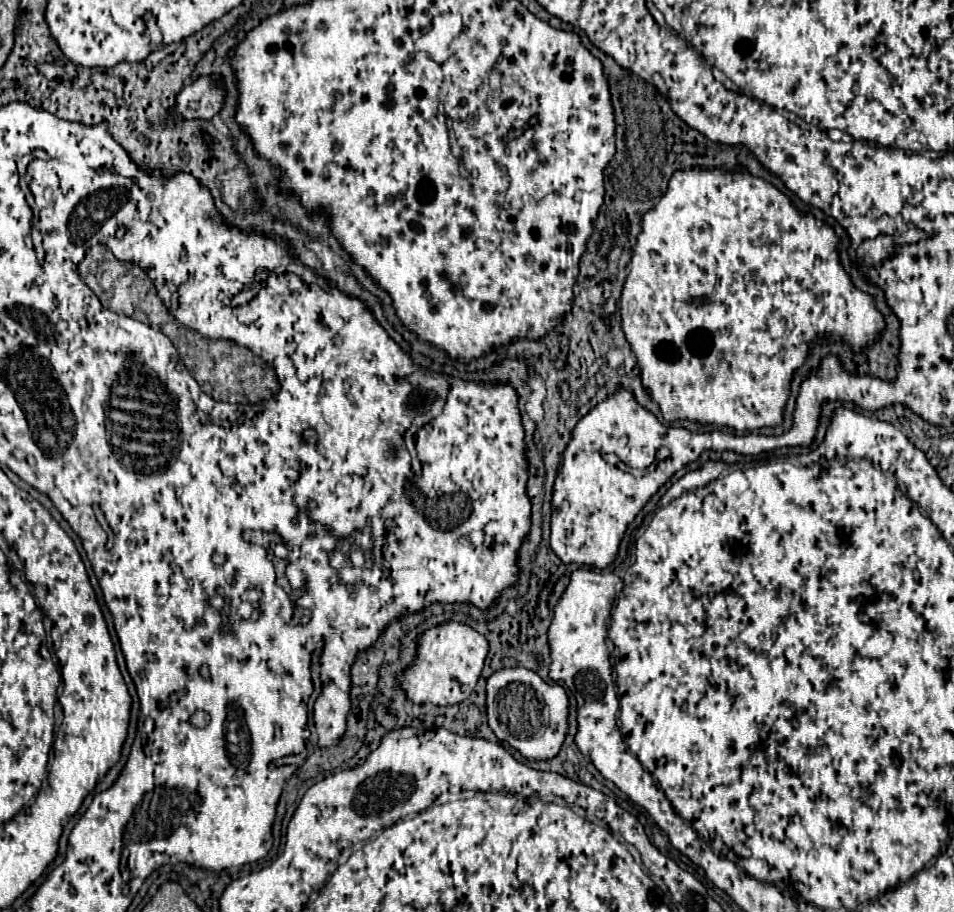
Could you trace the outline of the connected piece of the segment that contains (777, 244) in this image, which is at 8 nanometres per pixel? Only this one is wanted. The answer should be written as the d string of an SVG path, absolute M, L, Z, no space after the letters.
M684 170L674 172L668 184L668 192L662 196L658 206L644 214L642 232L638 234L634 256L630 262L630 274L626 278L622 298L620 298L620 312L622 312L622 330L626 340L630 342L638 366L642 370L642 384L650 390L650 396L658 402L664 418L668 422L674 420L696 420L702 424L718 424L728 426L734 430L756 430L762 426L778 426L782 422L782 410L788 400L788 384L792 372L804 364L808 348L816 334L826 332L830 338L840 338L858 352L866 342L872 342L878 332L884 330L884 318L874 308L872 296L856 290L842 270L836 252L836 234L832 228L824 226L812 214L800 214L790 206L788 198L774 188L772 184L764 182L762 178L754 178L746 172L732 172L722 174L720 170Z

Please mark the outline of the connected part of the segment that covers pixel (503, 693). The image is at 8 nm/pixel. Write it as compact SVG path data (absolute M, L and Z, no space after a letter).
M502 668L486 682L486 714L498 740L508 742L528 760L548 760L558 754L566 736L568 696L560 684L548 684L528 668Z

